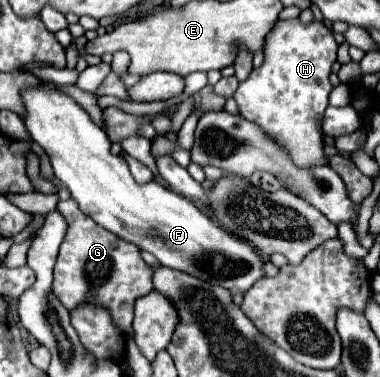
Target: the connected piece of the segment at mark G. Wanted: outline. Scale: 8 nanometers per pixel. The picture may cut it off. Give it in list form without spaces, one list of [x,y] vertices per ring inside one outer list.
[[[75,200],[59,202],[57,210],[67,220],[67,234],[55,264],[53,292],[69,310],[73,310],[81,302],[95,302],[105,306],[117,326],[127,332],[133,320],[135,300],[153,290],[151,272],[145,260],[141,258],[139,248],[101,228],[91,216],[85,216],[77,208]]]

